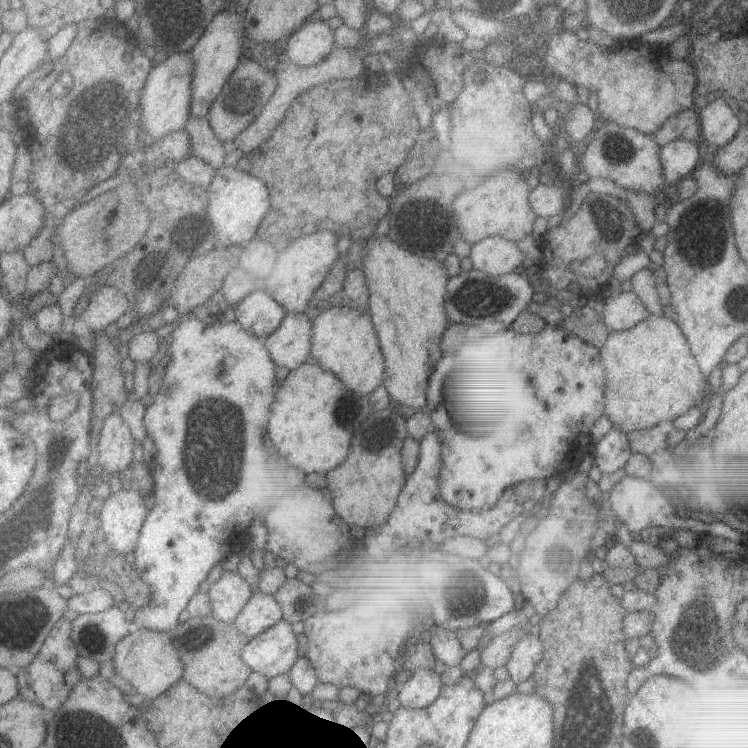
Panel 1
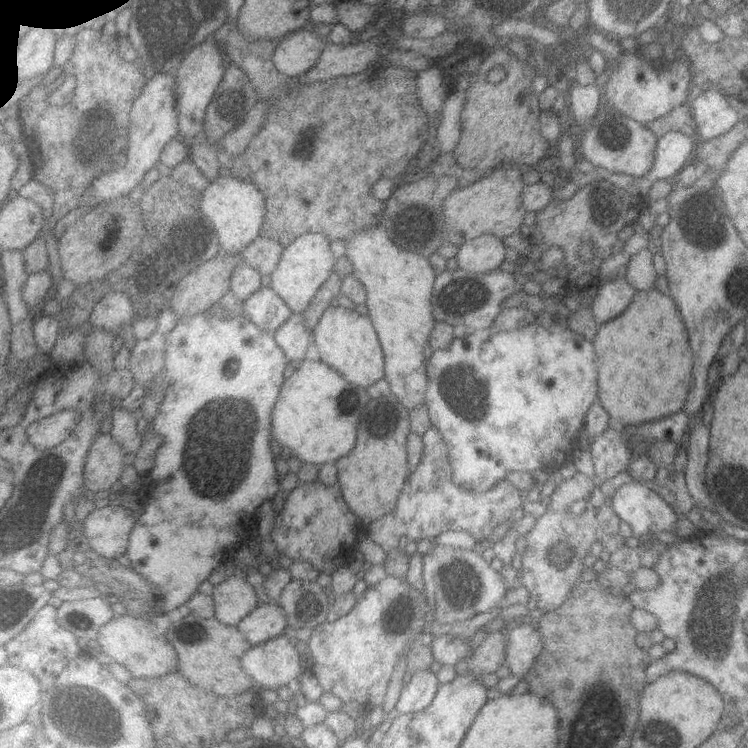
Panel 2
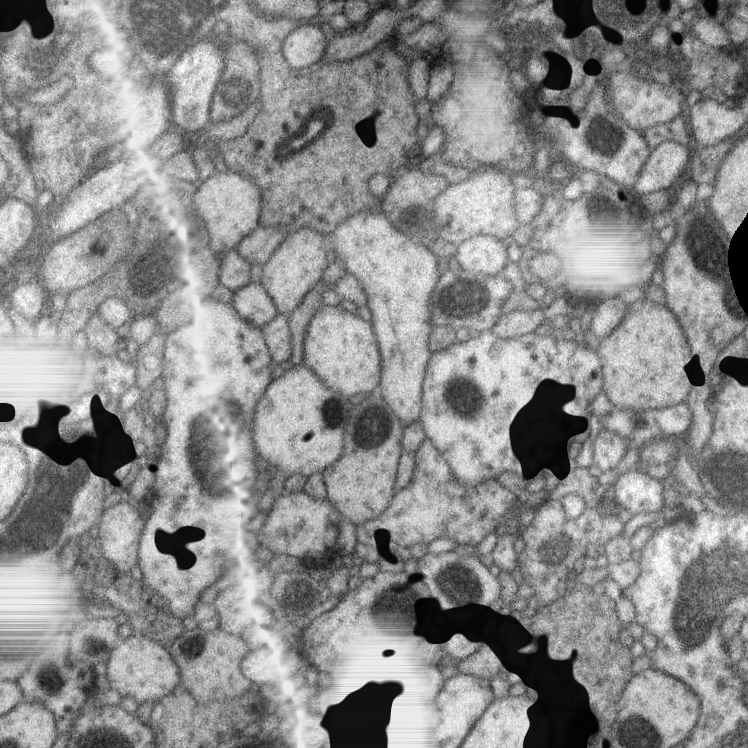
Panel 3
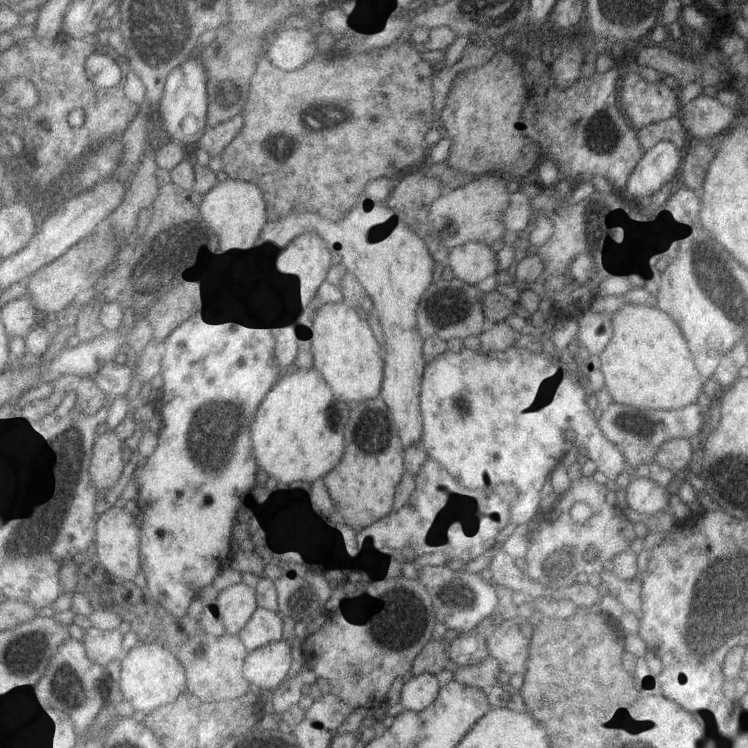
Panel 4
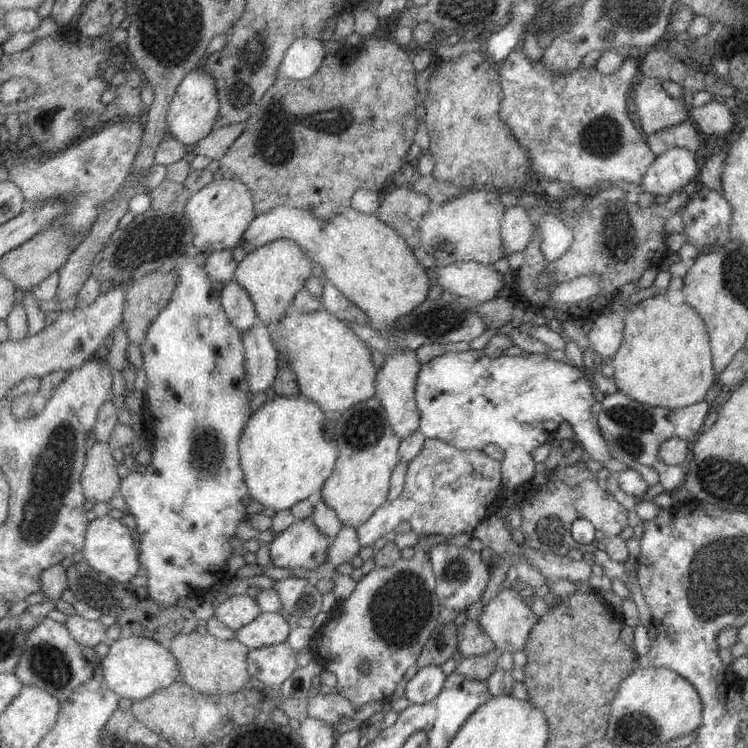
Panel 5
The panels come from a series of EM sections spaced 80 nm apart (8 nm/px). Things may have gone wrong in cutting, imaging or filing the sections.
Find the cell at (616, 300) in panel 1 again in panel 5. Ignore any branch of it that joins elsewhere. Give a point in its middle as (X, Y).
(605, 334)

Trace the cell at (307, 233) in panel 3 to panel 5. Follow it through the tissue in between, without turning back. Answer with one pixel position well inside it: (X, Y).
(274, 274)

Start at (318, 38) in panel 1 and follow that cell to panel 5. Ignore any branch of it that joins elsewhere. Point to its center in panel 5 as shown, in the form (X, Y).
(305, 57)

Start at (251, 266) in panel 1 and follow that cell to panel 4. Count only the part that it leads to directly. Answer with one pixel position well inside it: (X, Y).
(394, 265)

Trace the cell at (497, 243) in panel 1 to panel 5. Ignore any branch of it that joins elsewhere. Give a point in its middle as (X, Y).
(477, 281)

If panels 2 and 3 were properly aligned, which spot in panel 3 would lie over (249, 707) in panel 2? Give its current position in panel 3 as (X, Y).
(249, 708)

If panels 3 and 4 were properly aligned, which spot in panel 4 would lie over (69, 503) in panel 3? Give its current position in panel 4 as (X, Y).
(63, 507)

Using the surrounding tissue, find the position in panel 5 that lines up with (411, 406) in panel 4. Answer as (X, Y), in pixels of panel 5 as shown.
(407, 396)

